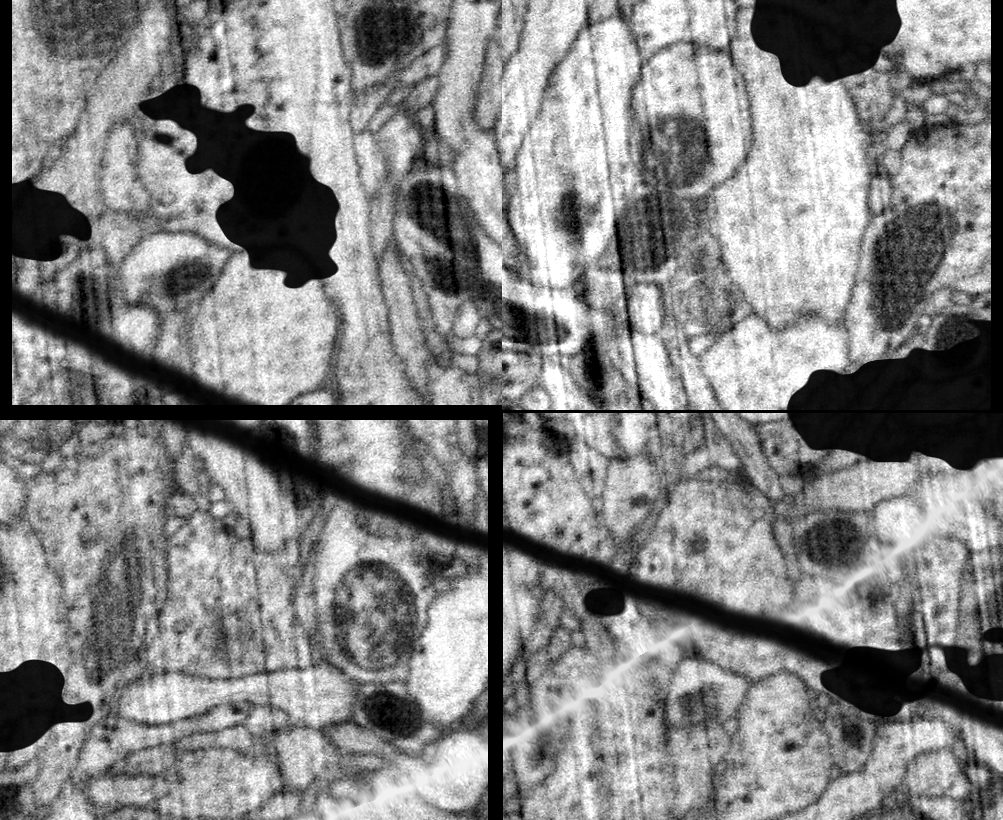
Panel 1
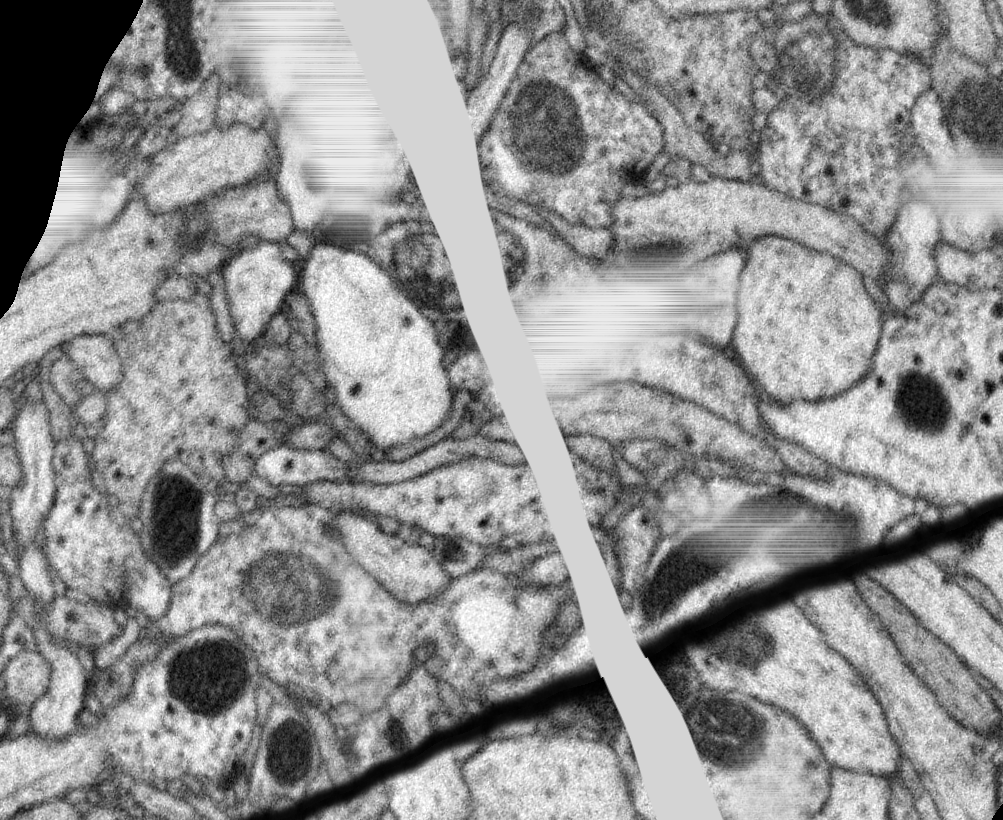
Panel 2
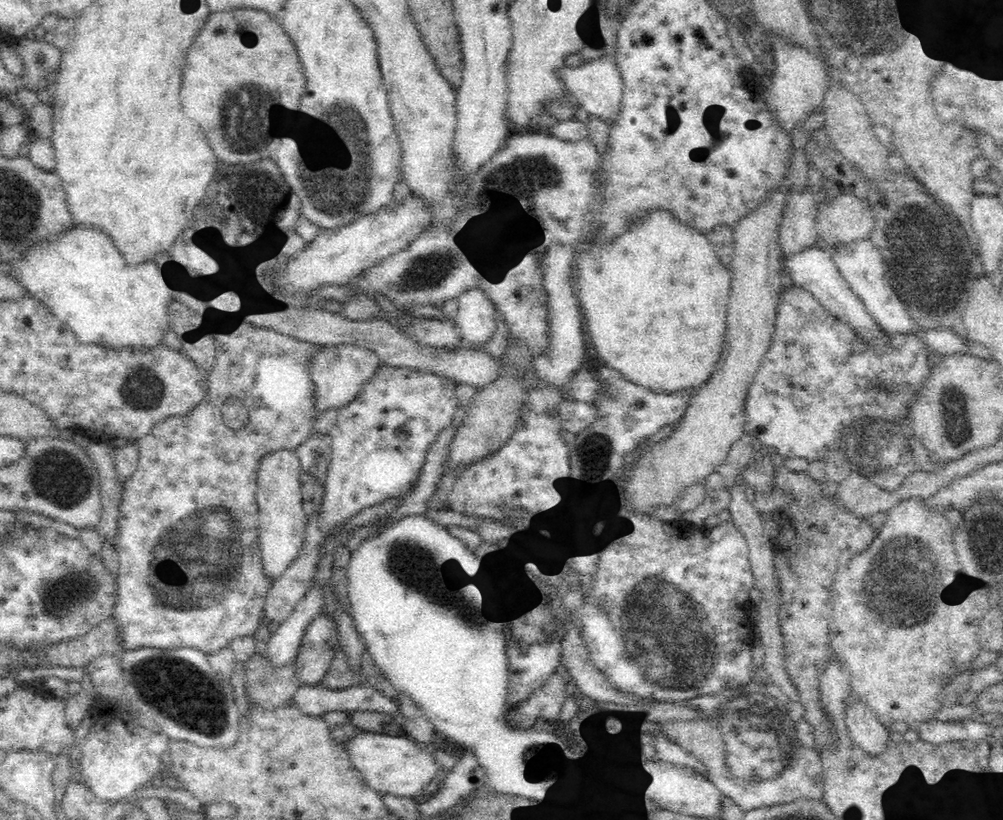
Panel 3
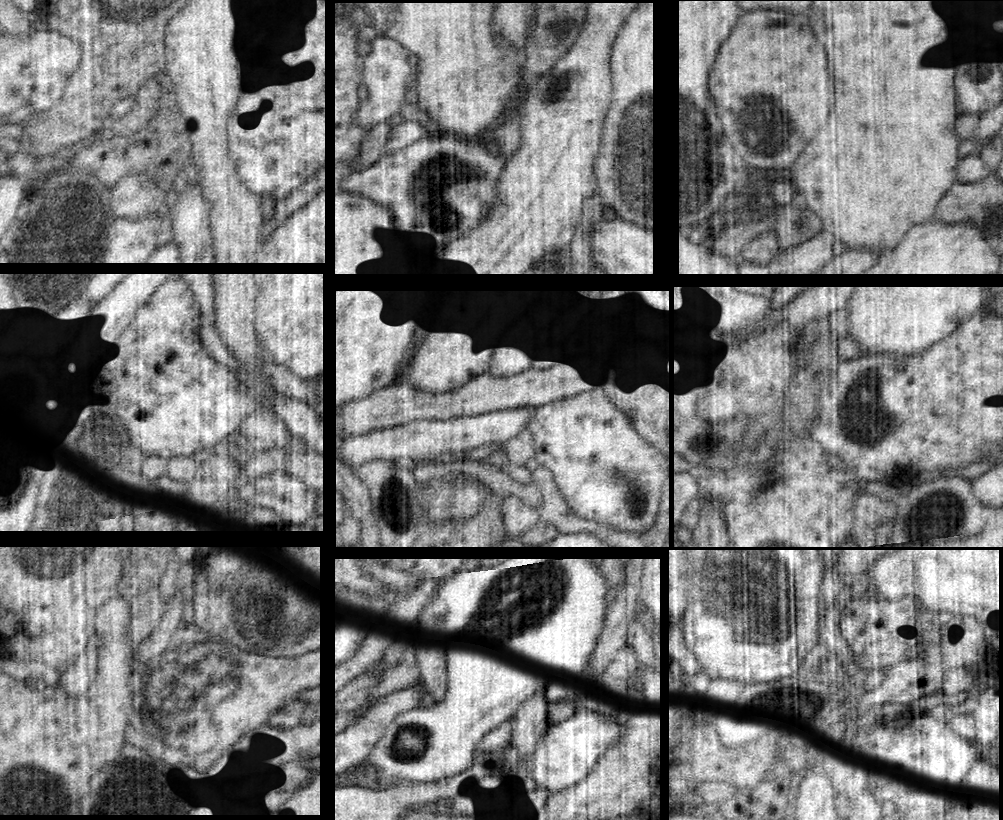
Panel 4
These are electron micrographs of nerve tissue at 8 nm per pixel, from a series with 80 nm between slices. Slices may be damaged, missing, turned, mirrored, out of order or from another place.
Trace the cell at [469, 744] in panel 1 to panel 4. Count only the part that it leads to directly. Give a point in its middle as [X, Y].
[566, 751]

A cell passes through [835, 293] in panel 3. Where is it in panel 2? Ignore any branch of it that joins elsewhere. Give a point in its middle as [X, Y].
[910, 247]

